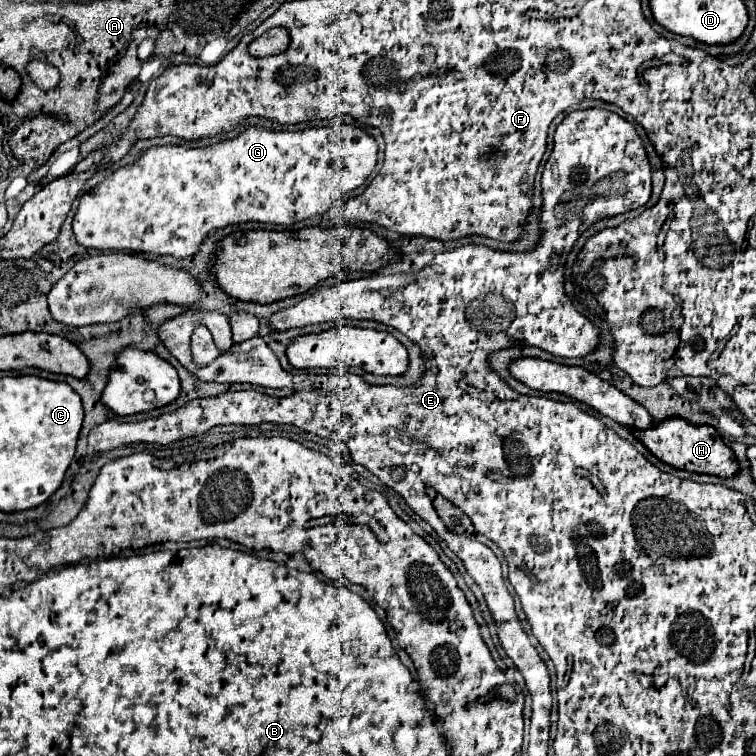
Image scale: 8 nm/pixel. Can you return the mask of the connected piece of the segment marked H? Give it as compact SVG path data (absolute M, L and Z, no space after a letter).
M673 416L665 418L661 422L655 422L655 428L649 428L647 432L631 430L637 440L641 440L647 450L657 456L661 462L679 468L679 470L689 470L689 472L701 472L701 474L715 474L715 476L733 476L737 474L739 466L735 462L733 452L729 446L721 440L717 430L713 426L699 426L691 424L685 418Z

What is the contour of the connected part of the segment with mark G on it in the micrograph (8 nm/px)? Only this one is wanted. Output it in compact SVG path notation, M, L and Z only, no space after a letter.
M331 124L325 128L307 128L307 130L295 130L295 132L275 132L265 130L261 126L249 126L239 136L231 140L223 140L217 146L205 146L205 148L185 148L185 146L153 146L139 154L139 158L107 176L101 184L97 184L93 190L85 192L79 200L79 208L73 216L73 234L75 240L85 248L97 248L97 250L133 250L153 256L173 256L173 258L187 258L193 256L201 244L201 240L215 228L227 226L227 224L239 224L239 222L271 222L271 224L295 224L299 220L319 216L323 214L337 198L343 194L359 188L365 178L373 172L377 164L377 142L373 136L369 136L365 130L353 126L353 124Z

